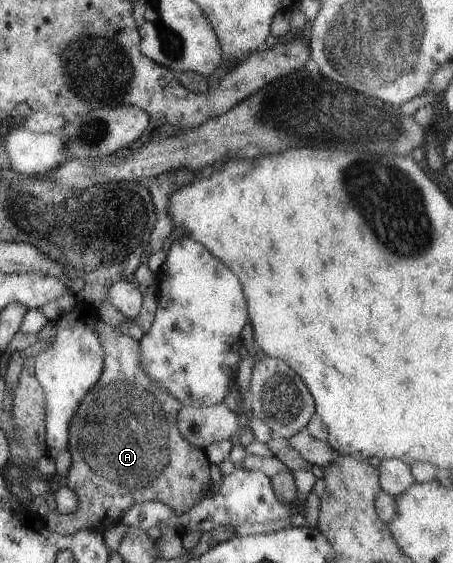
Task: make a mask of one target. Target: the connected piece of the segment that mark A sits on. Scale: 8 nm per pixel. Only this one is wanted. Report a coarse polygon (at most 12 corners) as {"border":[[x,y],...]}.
{"border":[[101,318],[103,372],[71,419],[73,516],[103,534],[130,506],[180,515],[211,490],[182,404],[139,341]]}

